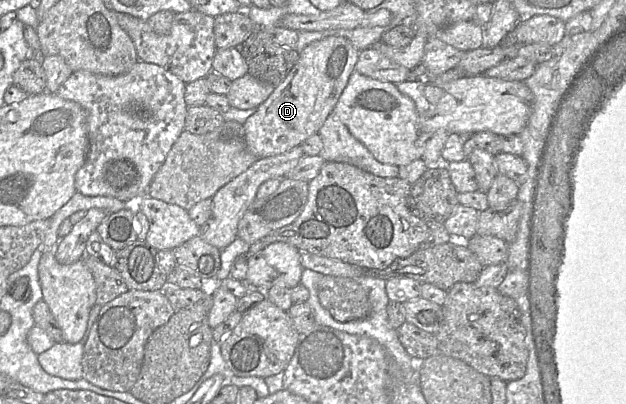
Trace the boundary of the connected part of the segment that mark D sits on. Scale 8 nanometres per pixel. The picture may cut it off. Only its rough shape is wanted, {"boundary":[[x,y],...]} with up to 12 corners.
{"boundary":[[329,36],[299,52],[243,123],[258,159],[319,132],[359,50]]}

